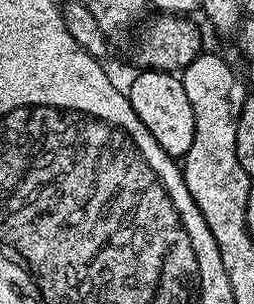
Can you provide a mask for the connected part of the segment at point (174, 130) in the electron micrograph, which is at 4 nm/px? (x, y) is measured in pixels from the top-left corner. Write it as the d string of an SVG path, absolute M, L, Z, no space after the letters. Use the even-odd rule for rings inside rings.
M147 69L138 74L127 88L127 96L135 115L139 115L139 123L151 131L155 143L163 147L168 157L184 158L185 153L191 151L191 139L195 139L195 115L180 76L164 69Z

